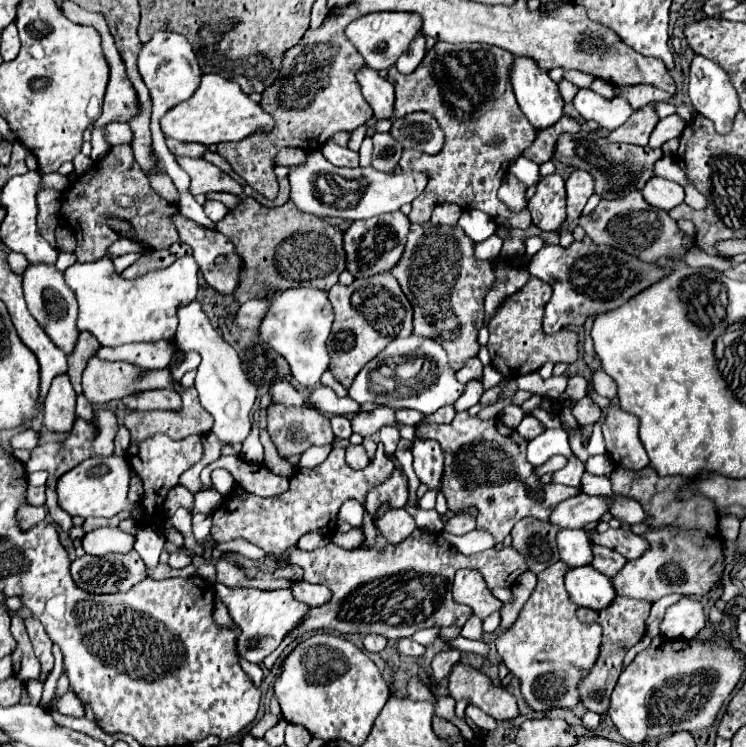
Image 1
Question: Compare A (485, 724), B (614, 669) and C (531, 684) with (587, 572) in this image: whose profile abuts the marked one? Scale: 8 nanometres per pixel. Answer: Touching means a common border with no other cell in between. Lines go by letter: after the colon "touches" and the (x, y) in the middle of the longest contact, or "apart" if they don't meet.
A: apart
B: touches (601, 608)
C: touches (567, 590)

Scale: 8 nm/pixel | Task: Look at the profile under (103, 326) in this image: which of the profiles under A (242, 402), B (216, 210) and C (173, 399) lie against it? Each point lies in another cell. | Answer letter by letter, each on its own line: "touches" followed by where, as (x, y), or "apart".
A: touches (178, 317)
B: apart
C: apart

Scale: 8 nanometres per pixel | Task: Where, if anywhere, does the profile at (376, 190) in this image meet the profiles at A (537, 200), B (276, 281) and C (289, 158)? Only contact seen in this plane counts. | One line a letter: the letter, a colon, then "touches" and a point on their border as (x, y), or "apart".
A: apart
B: touches (307, 212)
C: touches (302, 163)

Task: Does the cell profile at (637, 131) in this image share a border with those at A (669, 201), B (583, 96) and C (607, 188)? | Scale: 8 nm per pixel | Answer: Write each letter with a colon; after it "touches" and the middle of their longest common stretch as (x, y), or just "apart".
A: apart
B: touches (624, 123)
C: touches (625, 143)

